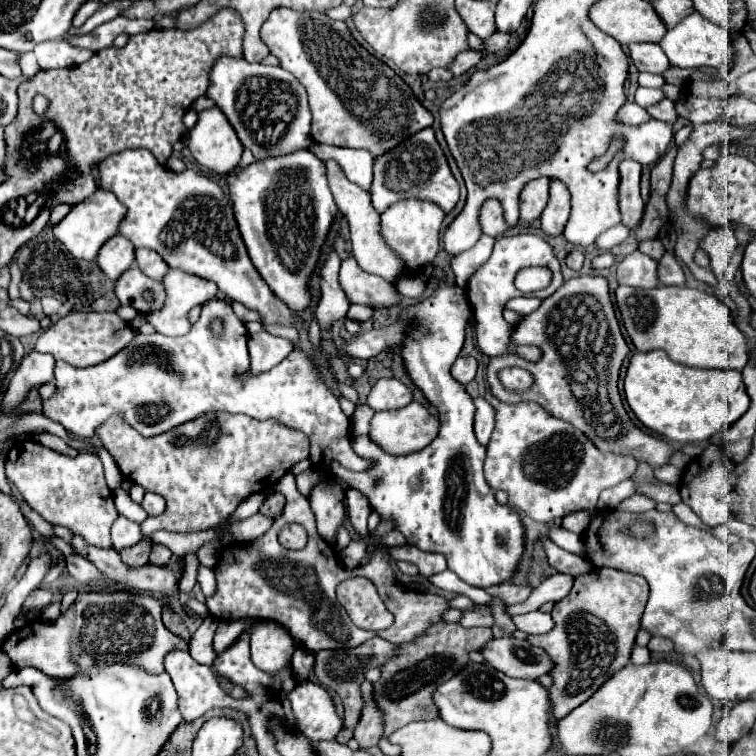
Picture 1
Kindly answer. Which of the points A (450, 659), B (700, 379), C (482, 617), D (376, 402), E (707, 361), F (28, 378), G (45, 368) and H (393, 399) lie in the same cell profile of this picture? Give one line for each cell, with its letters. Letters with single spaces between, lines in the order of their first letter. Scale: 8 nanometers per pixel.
A
B
C
D H
E
F G

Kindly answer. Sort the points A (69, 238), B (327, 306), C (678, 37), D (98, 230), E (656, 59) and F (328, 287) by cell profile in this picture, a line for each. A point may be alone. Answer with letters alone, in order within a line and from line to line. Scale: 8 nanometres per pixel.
A D
B F
C
E

